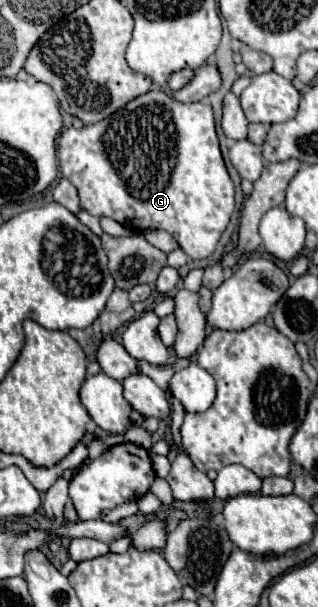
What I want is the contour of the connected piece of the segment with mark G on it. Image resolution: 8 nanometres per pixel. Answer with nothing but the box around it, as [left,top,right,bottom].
[58,90,234,260]

